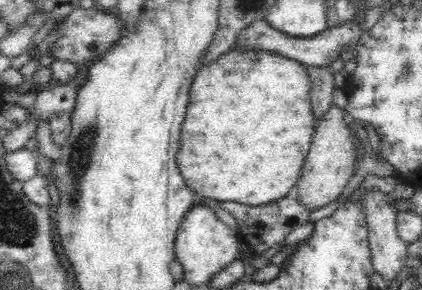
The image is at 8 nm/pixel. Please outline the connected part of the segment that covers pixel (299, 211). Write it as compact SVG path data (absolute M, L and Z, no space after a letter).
M296 186L290 190L290 193L282 199L262 204L262 206L250 206L241 202L222 201L218 203L224 210L228 210L236 218L240 230L239 246L245 246L242 251L246 251L246 256L251 258L258 257L262 252L276 246L284 240L284 236L292 232L294 228L309 222L312 210L301 204L298 200Z

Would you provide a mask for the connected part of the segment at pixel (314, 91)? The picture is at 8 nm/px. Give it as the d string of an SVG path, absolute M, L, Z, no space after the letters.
M313 66L307 68L306 71L311 82L309 95L314 117L316 117L316 121L320 121L326 108L332 105L332 92L340 82L340 78L330 66Z

